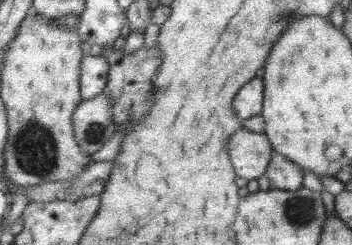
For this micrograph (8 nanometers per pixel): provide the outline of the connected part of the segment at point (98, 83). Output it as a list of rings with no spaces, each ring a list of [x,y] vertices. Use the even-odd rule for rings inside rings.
[[[85,55],[81,74],[81,95],[84,101],[92,100],[105,92],[109,74],[108,61],[102,55]]]

